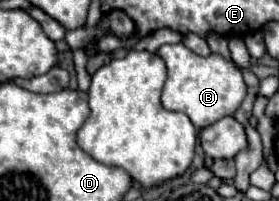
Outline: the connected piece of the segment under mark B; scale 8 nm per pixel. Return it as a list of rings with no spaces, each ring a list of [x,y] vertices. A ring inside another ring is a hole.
[[[183,43],[177,45],[163,45],[157,53],[167,63],[167,83],[163,87],[163,107],[169,111],[185,113],[197,129],[209,127],[215,121],[233,115],[247,95],[247,83],[243,79],[243,69],[225,59],[219,53],[211,53],[201,57],[187,49]]]

